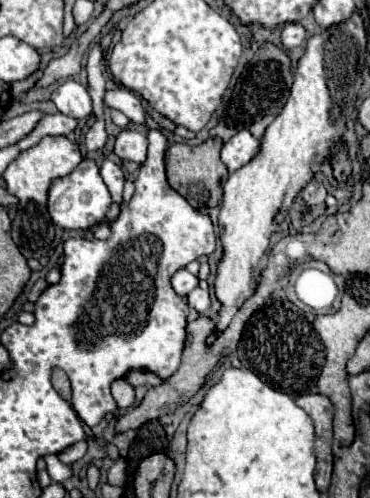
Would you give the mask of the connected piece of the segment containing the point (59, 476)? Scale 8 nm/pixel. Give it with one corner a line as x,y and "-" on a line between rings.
44,456
46,464
48,464
48,474
54,482
66,482
68,478
72,478
72,466
60,462
58,456

